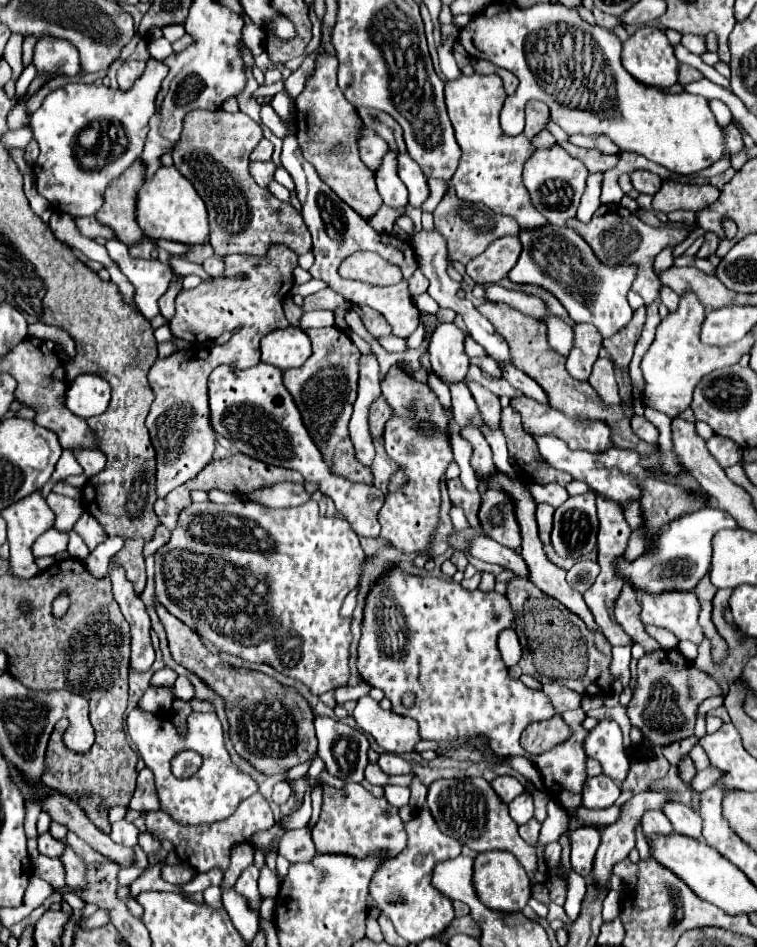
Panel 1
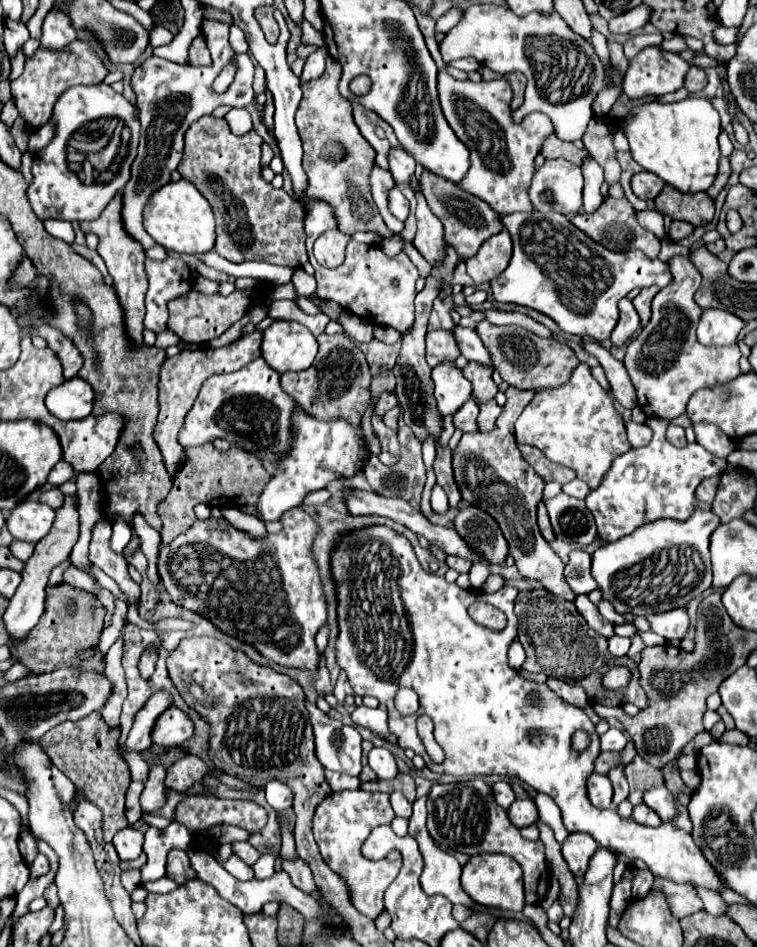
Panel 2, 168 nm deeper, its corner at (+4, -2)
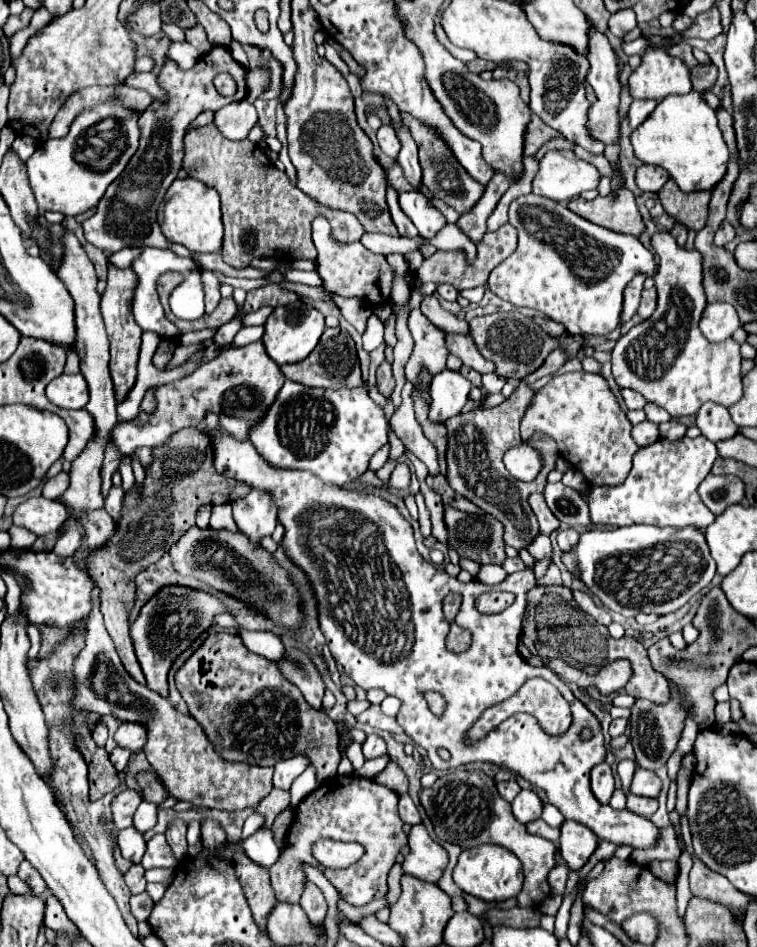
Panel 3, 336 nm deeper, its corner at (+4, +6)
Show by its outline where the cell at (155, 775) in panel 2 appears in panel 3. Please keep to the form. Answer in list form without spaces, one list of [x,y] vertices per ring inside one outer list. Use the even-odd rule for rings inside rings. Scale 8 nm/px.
[[[146,801],[141,802],[141,806],[135,812],[133,826],[139,828],[139,832],[147,832],[157,824],[157,807],[155,804]]]

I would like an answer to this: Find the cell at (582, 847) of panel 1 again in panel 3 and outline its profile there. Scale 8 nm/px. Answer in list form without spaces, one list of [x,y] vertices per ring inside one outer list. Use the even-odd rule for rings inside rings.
[[[565,820],[561,826],[559,854],[571,870],[579,870],[595,852],[597,842],[597,836],[587,826],[575,824],[573,820]]]

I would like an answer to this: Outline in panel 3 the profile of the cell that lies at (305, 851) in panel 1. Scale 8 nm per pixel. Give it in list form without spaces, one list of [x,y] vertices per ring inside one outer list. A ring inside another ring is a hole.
[[[305,882],[305,890],[303,890],[299,904],[305,910],[305,914],[309,916],[311,924],[317,924],[317,926],[323,924],[325,914],[327,914],[327,904],[325,904],[321,890],[313,882]]]

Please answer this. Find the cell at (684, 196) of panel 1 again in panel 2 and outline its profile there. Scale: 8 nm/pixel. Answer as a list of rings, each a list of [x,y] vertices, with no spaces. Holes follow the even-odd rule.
[[[669,184],[655,198],[655,208],[673,220],[685,220],[691,226],[705,226],[715,214],[713,200],[705,192],[683,194]]]

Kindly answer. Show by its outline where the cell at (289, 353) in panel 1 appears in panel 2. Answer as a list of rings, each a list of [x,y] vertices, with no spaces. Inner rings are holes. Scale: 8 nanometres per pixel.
[[[279,320],[263,332],[261,352],[265,362],[279,374],[307,370],[317,356],[317,340],[303,324]]]

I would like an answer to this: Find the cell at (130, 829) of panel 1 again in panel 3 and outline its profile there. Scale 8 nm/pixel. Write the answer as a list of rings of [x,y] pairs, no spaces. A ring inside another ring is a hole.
[[[129,826],[125,830],[119,830],[117,832],[117,844],[119,844],[119,850],[121,850],[123,858],[133,860],[135,864],[141,862],[143,852],[145,852],[145,838],[139,830],[135,830],[133,826]]]

